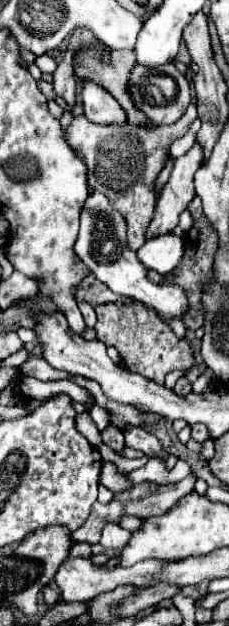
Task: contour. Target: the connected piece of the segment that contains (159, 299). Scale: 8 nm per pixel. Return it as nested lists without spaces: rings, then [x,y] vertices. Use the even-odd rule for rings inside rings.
[[[91,192],[87,198],[89,198],[87,206],[83,208],[83,214],[81,214],[81,228],[79,228],[79,238],[75,242],[75,254],[85,262],[89,272],[99,282],[103,282],[111,292],[153,308],[161,316],[161,320],[165,324],[169,324],[173,318],[183,318],[183,314],[187,312],[187,306],[189,306],[183,288],[177,286],[177,284],[157,284],[157,282],[149,280],[149,276],[147,276],[149,268],[143,262],[139,262],[135,252],[127,246],[125,218],[115,208],[111,208],[109,200],[103,194]],[[99,212],[103,212],[103,214],[107,214],[111,218],[113,238],[97,242],[95,240],[95,220],[97,220]]]

